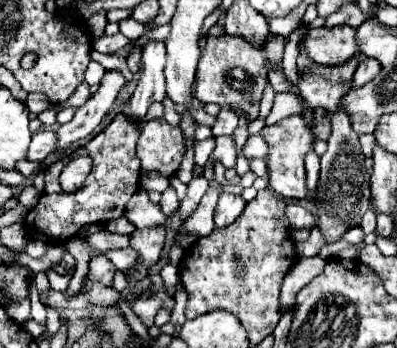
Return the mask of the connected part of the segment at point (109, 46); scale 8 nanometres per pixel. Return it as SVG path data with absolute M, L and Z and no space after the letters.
M114 34L114 36L102 36L94 42L94 50L102 52L102 54L114 54L118 52L120 48L128 46L130 40L124 36L124 34Z

